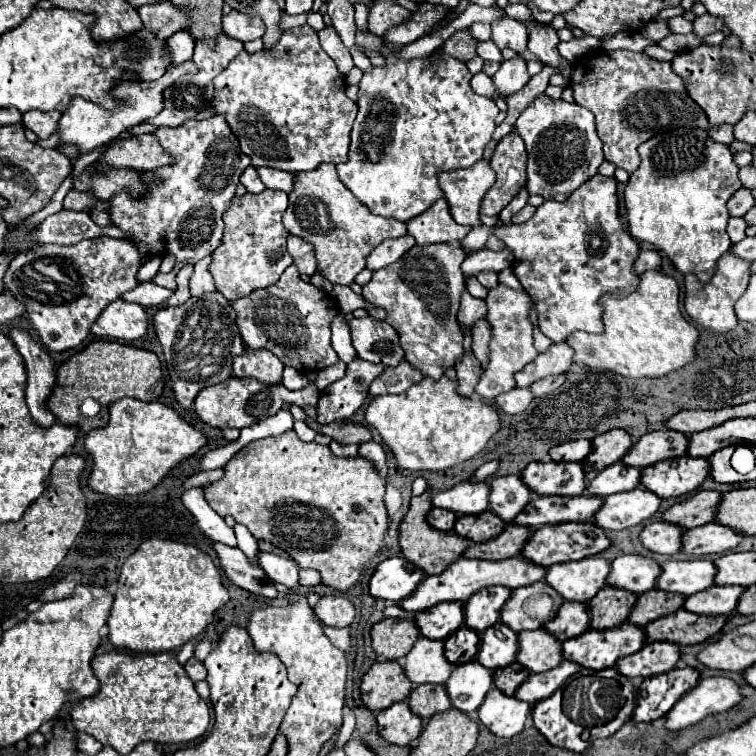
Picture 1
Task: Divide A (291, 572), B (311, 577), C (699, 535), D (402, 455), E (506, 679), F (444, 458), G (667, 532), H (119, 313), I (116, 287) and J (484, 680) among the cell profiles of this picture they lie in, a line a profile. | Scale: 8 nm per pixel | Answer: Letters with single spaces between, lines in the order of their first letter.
A
B
C
D F
E
G
H
I
J

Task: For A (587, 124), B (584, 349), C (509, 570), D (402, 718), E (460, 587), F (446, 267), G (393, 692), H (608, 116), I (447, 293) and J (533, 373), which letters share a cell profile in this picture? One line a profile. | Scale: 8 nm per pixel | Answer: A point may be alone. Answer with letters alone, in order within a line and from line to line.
A
B
C E
D
F I
G
H
J

